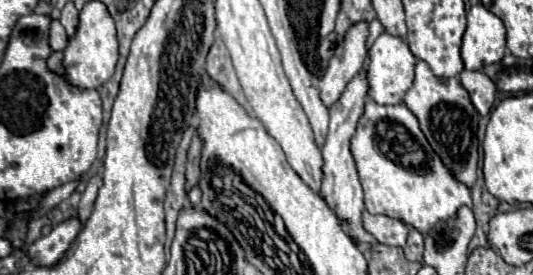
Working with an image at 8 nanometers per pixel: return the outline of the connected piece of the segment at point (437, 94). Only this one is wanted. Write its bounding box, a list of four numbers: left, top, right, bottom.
[404,61,480,189]

